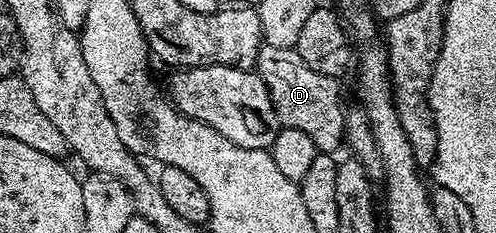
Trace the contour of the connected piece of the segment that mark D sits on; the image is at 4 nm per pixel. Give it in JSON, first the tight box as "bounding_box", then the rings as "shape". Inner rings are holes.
{"bounding_box":[256,45,347,153],"shape":[[[263,45],[258,50],[256,70],[272,97],[282,127],[308,133],[322,153],[334,153],[338,146],[343,146],[347,108],[342,107],[343,84],[339,80],[324,77],[324,73],[316,73],[316,69],[311,69],[293,47],[276,49],[276,45]]]}

